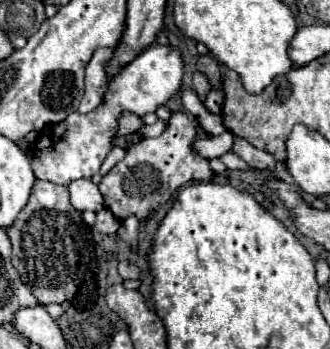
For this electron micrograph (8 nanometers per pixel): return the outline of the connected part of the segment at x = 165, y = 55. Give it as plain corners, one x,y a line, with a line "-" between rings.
154,44
140,52
108,86
104,102
90,114
72,112
66,120
46,130
36,144
36,156
32,158
32,168
36,178
48,180
60,186
68,186
78,178
90,178
100,170
100,164
108,150
112,148
110,130
116,126
118,116
128,110
138,116
154,112
156,106
166,104
180,88
184,76
182,52
174,46

